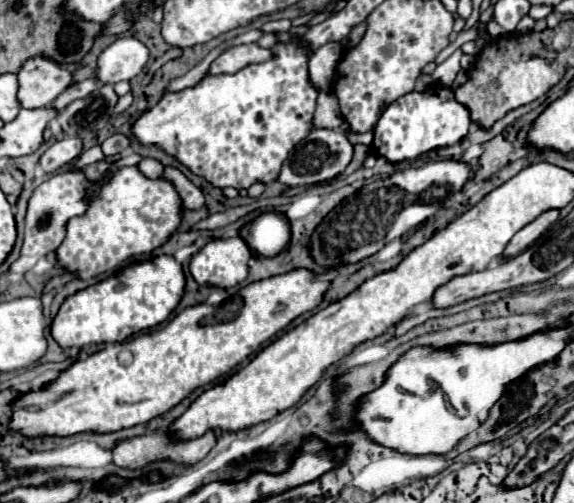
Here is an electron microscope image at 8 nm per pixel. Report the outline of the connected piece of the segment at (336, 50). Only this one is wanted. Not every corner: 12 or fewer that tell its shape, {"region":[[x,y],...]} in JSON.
{"region":[[327,43],[309,61],[317,89],[331,85],[341,47]]}

